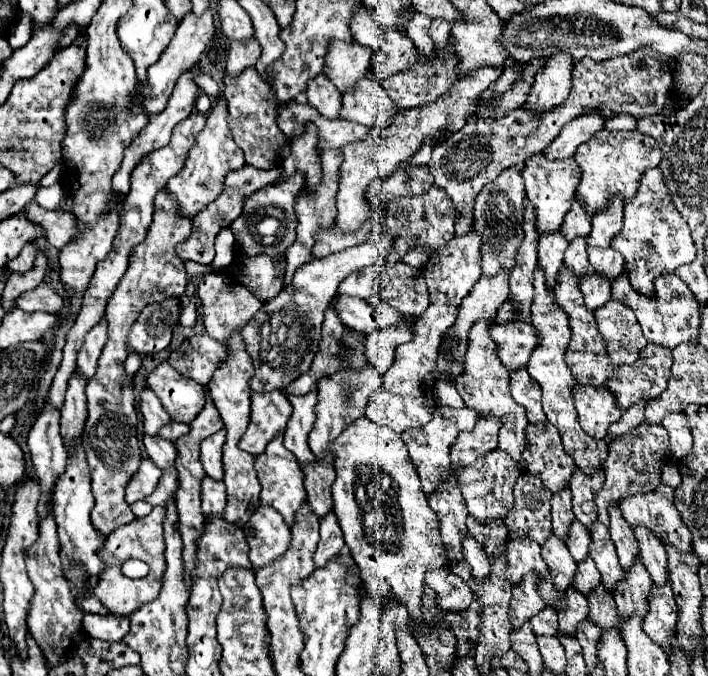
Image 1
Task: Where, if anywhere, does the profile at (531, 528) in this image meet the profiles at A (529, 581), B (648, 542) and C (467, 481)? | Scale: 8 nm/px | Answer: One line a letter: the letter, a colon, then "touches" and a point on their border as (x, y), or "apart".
A: apart
B: apart
C: touches (513, 494)

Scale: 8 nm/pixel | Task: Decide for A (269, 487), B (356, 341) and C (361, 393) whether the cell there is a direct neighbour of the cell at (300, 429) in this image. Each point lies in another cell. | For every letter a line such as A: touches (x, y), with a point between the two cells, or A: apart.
A: touches (289, 450)
B: touches (302, 394)
C: touches (313, 425)

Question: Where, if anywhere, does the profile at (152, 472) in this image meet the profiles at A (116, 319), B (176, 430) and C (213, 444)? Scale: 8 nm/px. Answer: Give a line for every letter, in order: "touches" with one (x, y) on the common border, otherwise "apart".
A: touches (127, 482)
B: apart
C: apart

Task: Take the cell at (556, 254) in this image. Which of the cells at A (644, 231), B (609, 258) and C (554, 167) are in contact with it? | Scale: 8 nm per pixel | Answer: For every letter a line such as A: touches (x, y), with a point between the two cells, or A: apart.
A: apart
B: apart
C: touches (550, 231)

